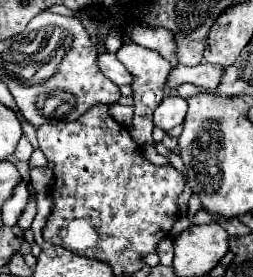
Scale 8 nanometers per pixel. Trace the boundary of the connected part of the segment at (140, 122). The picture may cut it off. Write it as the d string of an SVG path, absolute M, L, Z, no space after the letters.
M122 43L122 47L116 51L116 57L134 75L134 85L132 85L132 91L134 91L134 95L132 95L134 97L134 119L132 119L132 125L130 125L130 135L140 147L150 147L150 145L154 145L154 141L152 141L152 129L154 129L152 113L158 107L158 103L162 101L166 77L168 77L172 67L166 59L160 57L158 51L146 49L146 47L136 45L136 43Z

